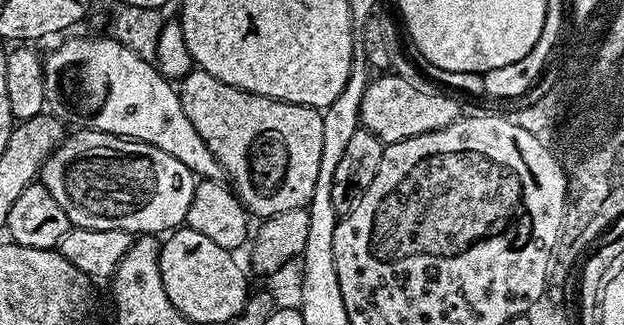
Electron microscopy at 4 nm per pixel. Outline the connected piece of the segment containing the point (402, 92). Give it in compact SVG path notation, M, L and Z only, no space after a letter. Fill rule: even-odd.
M391 74L380 75L383 76L380 80L372 79L368 83L359 107L362 127L379 137L384 145L396 144L405 138L413 138L417 134L444 128L452 124L454 120L460 119L458 99L442 91L432 90L430 87L418 88L413 81L406 80L403 76L387 75Z

